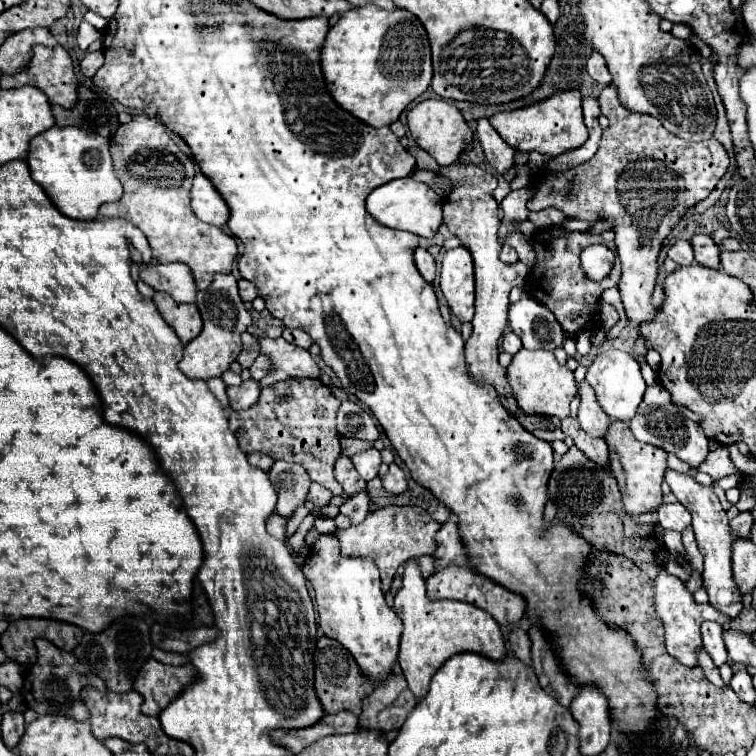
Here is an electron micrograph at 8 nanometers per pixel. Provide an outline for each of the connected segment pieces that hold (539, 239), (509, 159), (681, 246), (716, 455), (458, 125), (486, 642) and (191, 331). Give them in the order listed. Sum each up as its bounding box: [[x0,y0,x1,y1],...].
[[526,228,621,334],[476,118,516,172],[668,240,694,266],[698,446,736,480],[408,98,472,166],[394,558,506,698],[152,292,200,344]]

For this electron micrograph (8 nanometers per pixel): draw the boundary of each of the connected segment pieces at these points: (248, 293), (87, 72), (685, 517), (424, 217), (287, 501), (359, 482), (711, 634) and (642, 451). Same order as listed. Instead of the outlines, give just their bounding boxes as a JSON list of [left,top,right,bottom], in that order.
[[238,280,258,302],[80,50,104,78],[656,502,690,532],[366,178,442,238],[268,462,310,518],[334,456,366,496],[702,622,728,666],[604,420,668,516]]

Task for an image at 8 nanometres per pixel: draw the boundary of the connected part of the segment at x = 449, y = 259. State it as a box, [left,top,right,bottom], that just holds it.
[440,246,474,322]

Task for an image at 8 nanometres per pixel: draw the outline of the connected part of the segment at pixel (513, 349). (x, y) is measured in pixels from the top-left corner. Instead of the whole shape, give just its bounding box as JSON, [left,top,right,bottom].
[502,332,522,354]

